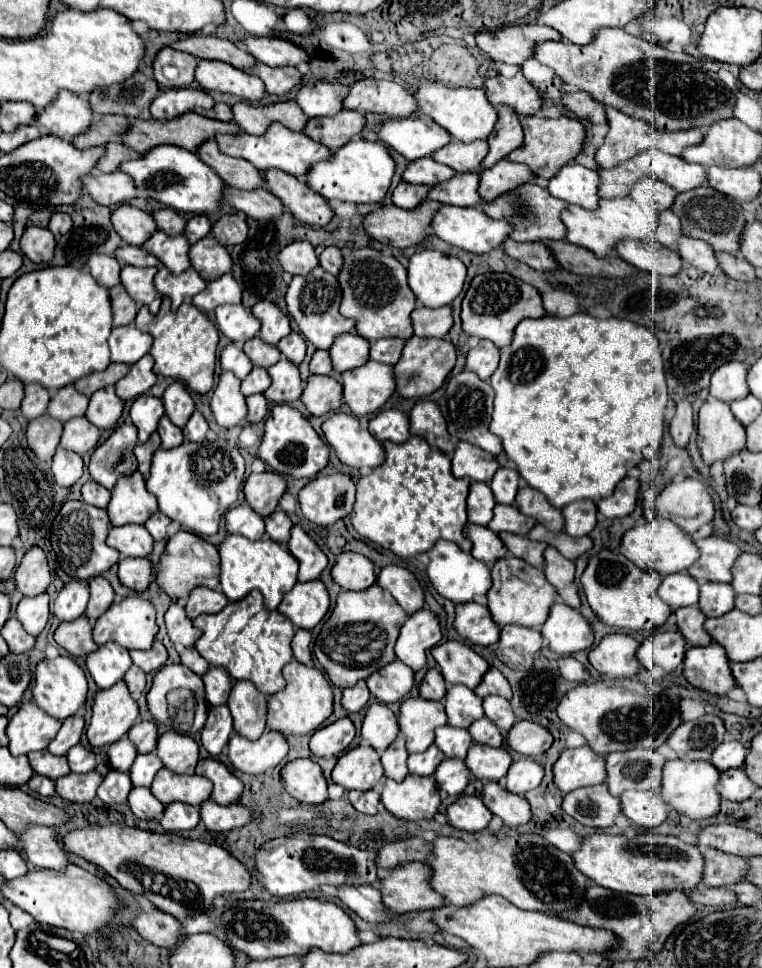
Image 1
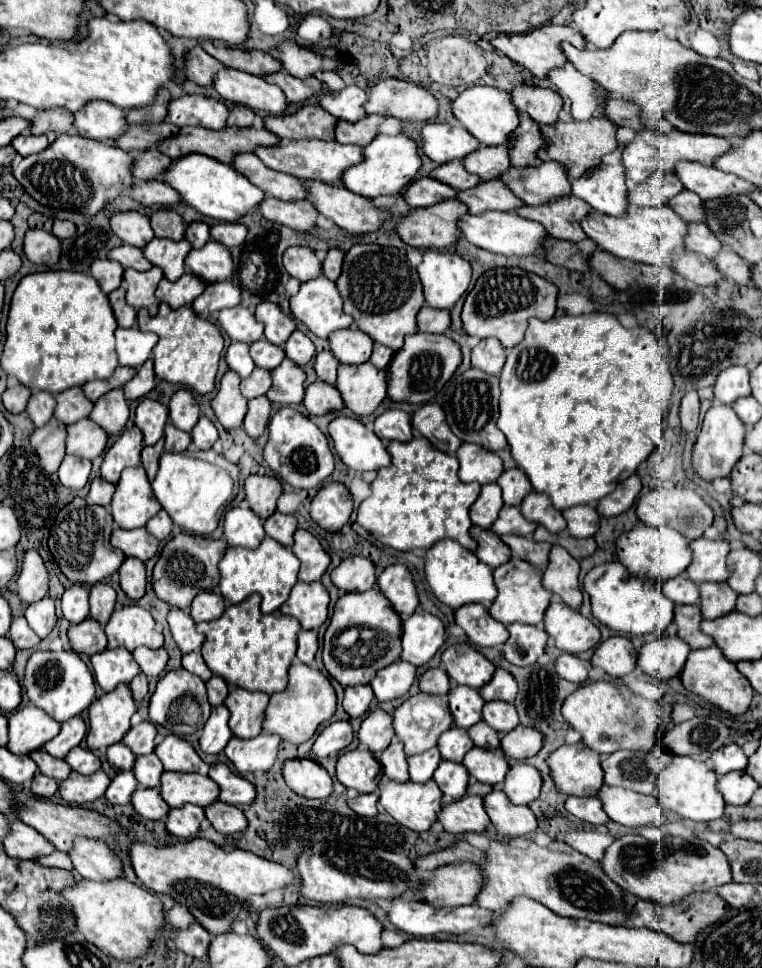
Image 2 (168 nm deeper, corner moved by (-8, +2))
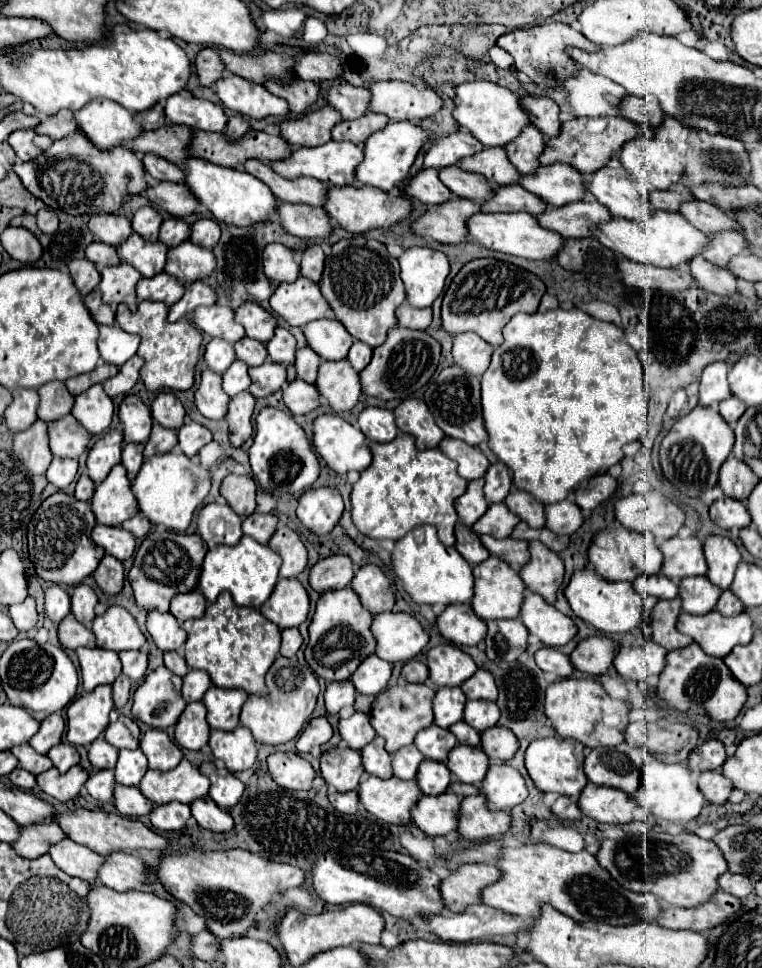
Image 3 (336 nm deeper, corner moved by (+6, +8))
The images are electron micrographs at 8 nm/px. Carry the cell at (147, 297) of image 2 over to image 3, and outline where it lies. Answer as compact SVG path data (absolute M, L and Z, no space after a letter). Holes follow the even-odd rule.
M117 264L111 268L101 270L101 282L97 288L101 290L101 300L109 306L127 304L133 312L137 308L137 296L135 296L135 284L141 278L141 274L131 264Z

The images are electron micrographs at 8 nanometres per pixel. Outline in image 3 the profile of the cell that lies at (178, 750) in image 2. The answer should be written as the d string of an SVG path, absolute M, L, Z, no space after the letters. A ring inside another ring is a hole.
M147 730L143 734L139 746L149 760L149 768L153 768L153 770L161 770L161 772L171 770L183 758L179 746L173 744L163 730Z

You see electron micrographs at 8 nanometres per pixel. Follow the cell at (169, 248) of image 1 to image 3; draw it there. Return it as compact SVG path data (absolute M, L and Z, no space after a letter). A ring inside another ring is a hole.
M131 234L123 244L117 246L121 262L135 266L141 276L149 278L163 272L167 248L161 242L145 242L139 234Z

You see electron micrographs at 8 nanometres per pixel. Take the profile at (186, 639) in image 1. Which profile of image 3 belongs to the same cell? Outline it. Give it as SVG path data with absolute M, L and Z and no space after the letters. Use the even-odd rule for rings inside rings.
M151 610L147 614L147 632L151 634L153 642L159 650L179 650L185 644L185 630L179 626L171 612L157 612Z

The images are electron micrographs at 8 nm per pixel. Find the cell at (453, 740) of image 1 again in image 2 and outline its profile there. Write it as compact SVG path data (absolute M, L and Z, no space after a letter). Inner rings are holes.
M453 726L453 728L449 728L447 732L441 734L437 748L439 748L439 752L445 760L461 762L463 756L473 748L473 742L471 742L467 730Z

